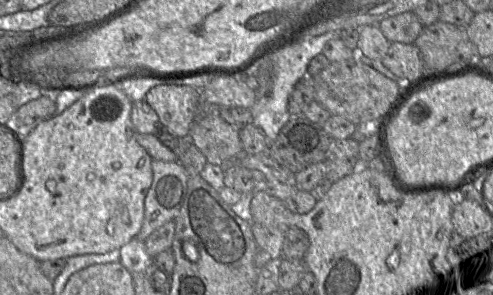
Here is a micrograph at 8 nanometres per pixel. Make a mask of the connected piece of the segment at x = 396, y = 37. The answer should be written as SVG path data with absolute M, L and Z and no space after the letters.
M413 11L387 18L378 25L380 31L391 42L414 44L424 26Z

